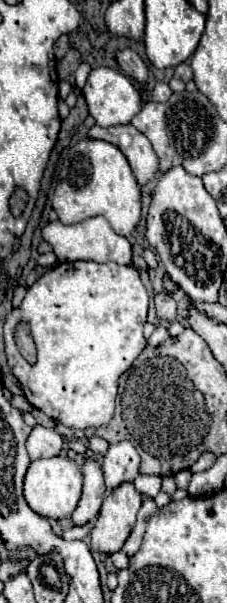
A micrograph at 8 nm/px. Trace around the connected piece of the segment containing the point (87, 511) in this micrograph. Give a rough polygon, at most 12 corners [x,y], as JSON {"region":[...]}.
{"region":[[86,456],[74,526],[98,516],[106,492],[102,466]]}

